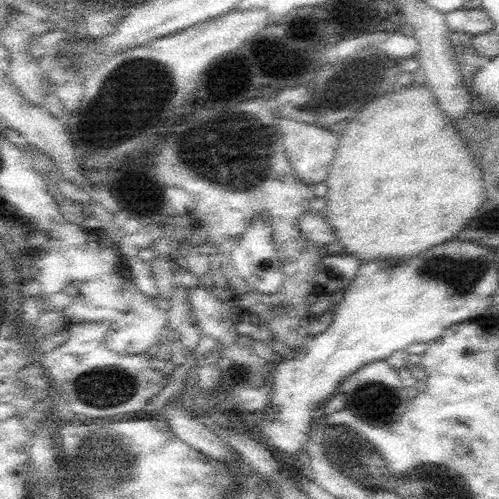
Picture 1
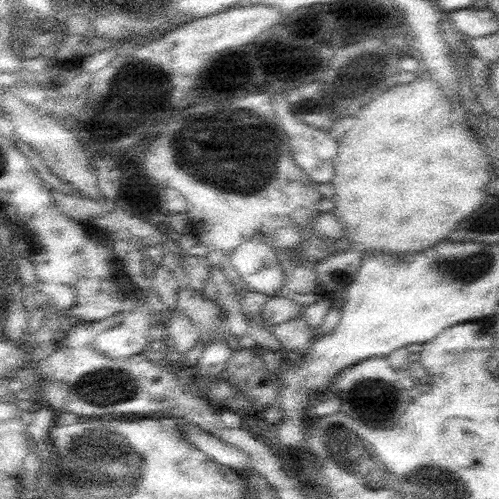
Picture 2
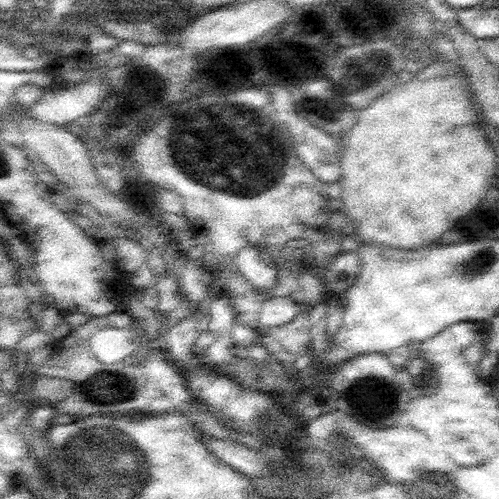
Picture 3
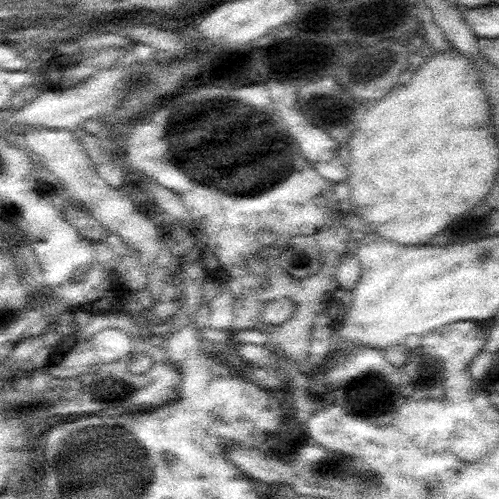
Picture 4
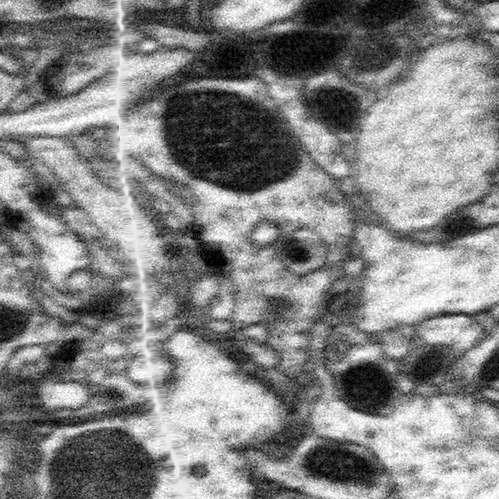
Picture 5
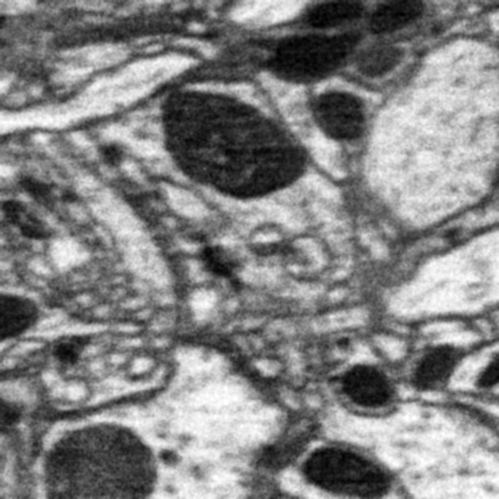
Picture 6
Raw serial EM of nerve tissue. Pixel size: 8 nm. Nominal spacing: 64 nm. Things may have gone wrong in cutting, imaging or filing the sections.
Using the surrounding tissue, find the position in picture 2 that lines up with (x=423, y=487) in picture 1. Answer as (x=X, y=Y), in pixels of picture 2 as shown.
(x=423, y=487)

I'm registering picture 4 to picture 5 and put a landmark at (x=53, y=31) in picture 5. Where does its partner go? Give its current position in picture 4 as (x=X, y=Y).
(x=52, y=26)

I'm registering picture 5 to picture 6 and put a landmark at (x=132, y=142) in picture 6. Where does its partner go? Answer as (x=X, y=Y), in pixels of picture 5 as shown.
(x=128, y=137)

